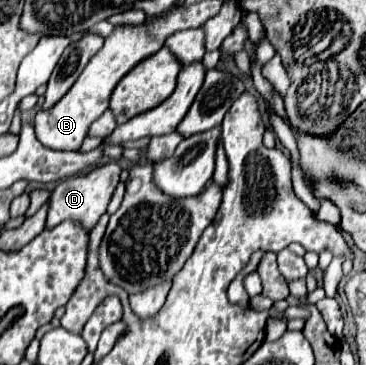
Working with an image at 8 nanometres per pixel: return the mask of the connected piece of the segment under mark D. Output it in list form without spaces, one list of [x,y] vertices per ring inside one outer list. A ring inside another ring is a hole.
[[[107,163],[103,167],[89,171],[87,175],[73,175],[69,179],[63,179],[51,193],[45,229],[53,229],[55,225],[63,223],[63,221],[77,221],[87,231],[91,231],[93,225],[97,223],[97,217],[101,217],[105,213],[107,203],[115,191],[115,185],[119,183],[119,175],[121,175],[119,163]]]

